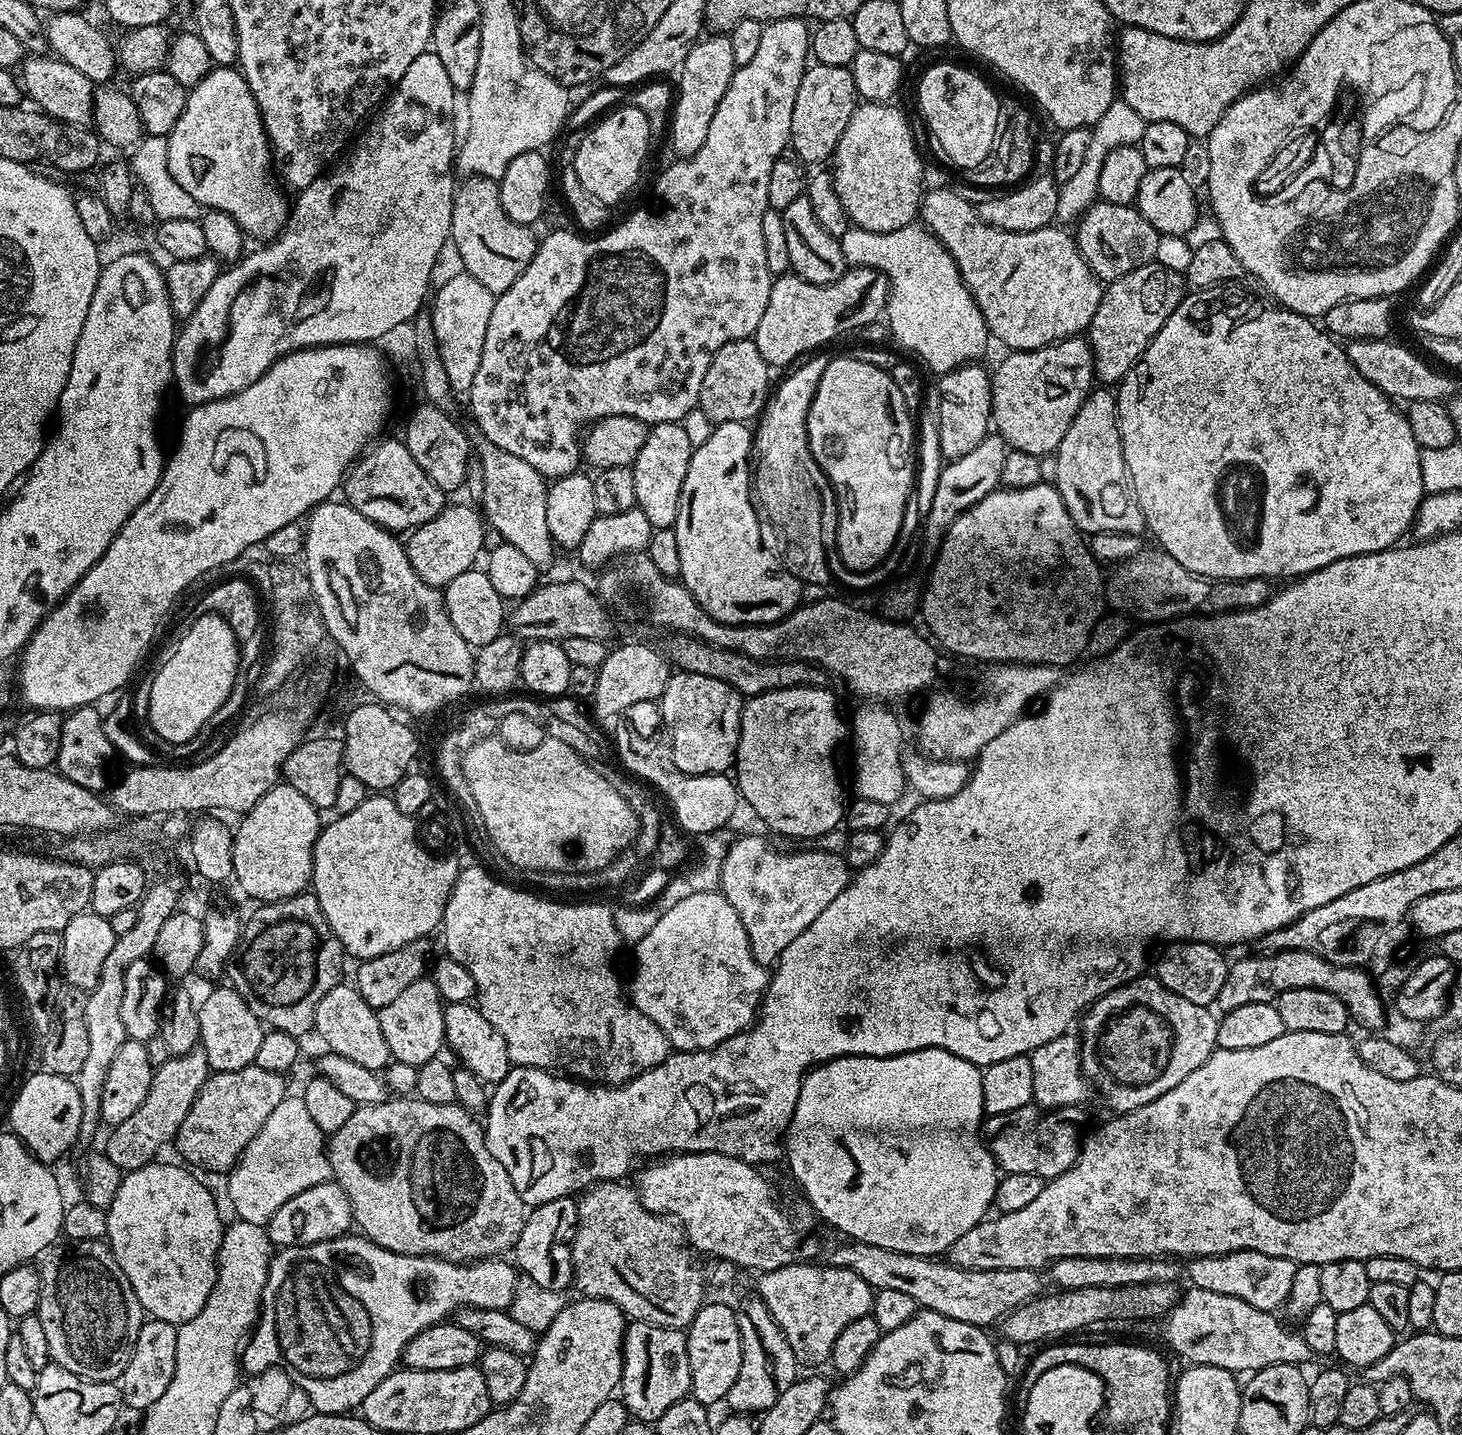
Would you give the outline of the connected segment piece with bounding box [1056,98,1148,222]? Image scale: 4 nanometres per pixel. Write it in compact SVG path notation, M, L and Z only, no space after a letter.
M1123 98L1110 102L1106 114L1102 114L1102 118L1098 118L1098 122L1091 125L1090 146L1086 150L1086 158L1082 158L1082 166L1074 173L1074 178L1070 178L1070 182L1059 185L1060 197L1056 215L1061 221L1079 221L1084 211L1096 203L1100 195L1098 174L1102 174L1102 162L1106 162L1106 154L1110 154L1110 150L1118 150L1118 146L1139 145L1147 125L1148 121L1142 118L1142 114L1136 113L1131 106L1126 106Z

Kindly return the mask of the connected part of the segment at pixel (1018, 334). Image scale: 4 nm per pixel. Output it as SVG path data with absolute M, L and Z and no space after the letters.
M929 187L920 201L918 216L924 227L927 228L932 235L937 236L937 238L940 239L942 246L946 246L946 250L954 258L954 262L960 271L960 276L964 279L964 284L970 290L970 294L974 298L978 310L982 310L982 318L986 322L989 333L991 333L995 339L997 336L997 338L1005 344L1005 349L1018 352L1038 350L1039 348L1045 348L1051 344L1056 344L1060 340L1068 340L1072 336L1080 336L1081 333L1092 325L1094 314L1098 310L1101 298L1104 297L1104 288L1102 287L1102 281L1095 276L1090 270L1090 266L1082 258L1082 254L1078 250L1078 246L1076 245L1076 241L1071 231L1063 232L1062 229L1056 228L1057 226L1049 226L1046 228L1039 228L1038 230L1030 230L1029 232L1003 232L994 226L990 226L982 217L980 217L975 203L971 204L966 197L959 196L958 193L951 192L948 188Z

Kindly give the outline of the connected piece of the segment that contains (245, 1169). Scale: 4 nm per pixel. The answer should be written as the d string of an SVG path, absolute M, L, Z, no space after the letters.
M287 1097L266 1118L262 1130L246 1146L243 1156L227 1173L228 1200L235 1215L246 1222L267 1225L278 1206L290 1202L294 1194L318 1186L332 1175L326 1151L326 1136L314 1126L306 1111L306 1102L298 1097Z

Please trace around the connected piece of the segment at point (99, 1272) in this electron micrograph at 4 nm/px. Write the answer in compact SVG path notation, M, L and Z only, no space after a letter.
M91 1240L64 1246L68 1248L60 1247L53 1247L38 1264L40 1305L35 1315L42 1322L46 1342L50 1345L51 1363L78 1374L83 1380L119 1381L122 1370L126 1370L126 1362L130 1362L130 1354L134 1354L138 1330L142 1330L146 1319L144 1308L138 1302L138 1294L134 1294L107 1243Z

